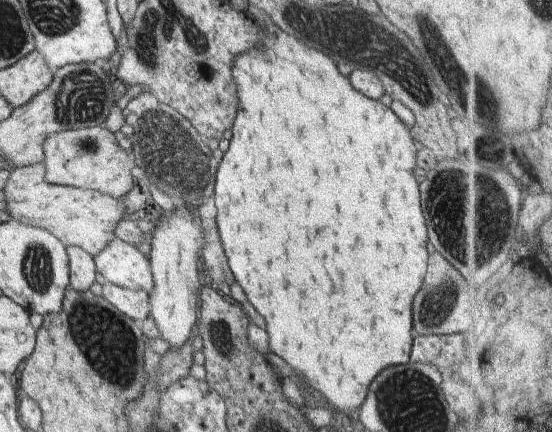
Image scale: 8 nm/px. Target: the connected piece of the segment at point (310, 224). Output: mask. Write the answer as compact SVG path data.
M258 16L254 18L258 23L258 28L264 30L264 40L260 40L260 43L250 50L246 50L234 58L232 62L232 78L236 82L236 94L238 94L238 108L236 112L236 118L232 129L232 138L230 139L230 145L228 150L223 154L222 161L219 163L216 173L214 201L216 208L218 208L218 216L216 217L216 224L219 230L220 240L222 246L224 246L224 252L226 252L226 258L228 258L228 264L232 274L236 276L238 284L242 286L244 294L250 298L250 302L256 306L256 310L260 312L260 316L264 318L266 322L266 332L268 332L268 344L270 344L270 351L274 352L276 356L280 356L296 374L298 377L295 379L303 379L312 388L315 388L337 409L339 416L348 416L354 408L358 408L364 402L370 384L372 381L384 370L391 366L400 366L408 364L410 360L411 348L413 344L412 340L412 298L416 296L416 292L422 288L422 282L424 282L424 274L426 274L426 260L428 260L428 250L426 250L426 242L428 242L428 228L426 222L424 222L423 210L421 208L421 198L418 194L419 184L416 182L414 175L414 169L416 168L417 148L414 145L410 130L400 120L400 118L390 109L386 107L381 101L368 98L364 96L362 92L358 92L352 84L350 84L349 76L343 76L338 66L330 58L330 56L318 51L310 46L307 46L302 40L290 36L290 34L284 32L276 24L265 21Z

